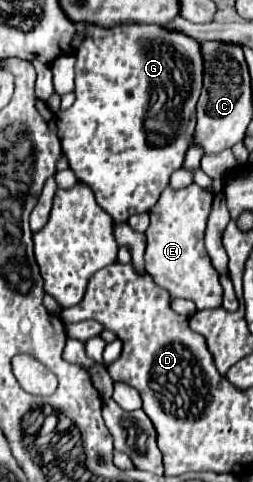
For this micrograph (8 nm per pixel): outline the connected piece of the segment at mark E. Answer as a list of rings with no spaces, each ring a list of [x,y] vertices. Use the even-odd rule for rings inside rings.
[[[196,184],[182,190],[166,188],[160,200],[150,208],[150,226],[146,230],[146,272],[154,282],[166,288],[174,298],[186,298],[196,304],[198,310],[222,306],[222,286],[218,272],[214,270],[210,256],[204,248],[204,230],[212,206],[212,194]]]

